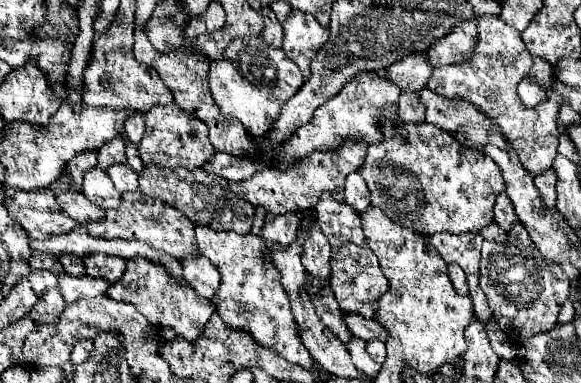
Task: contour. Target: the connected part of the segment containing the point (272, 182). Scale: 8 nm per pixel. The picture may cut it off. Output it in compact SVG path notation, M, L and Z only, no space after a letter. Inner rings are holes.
M347 142L337 152L327 152L327 154L313 152L299 166L289 168L285 172L269 166L245 182L229 184L229 188L231 188L231 192L239 194L239 198L249 200L255 208L263 206L267 212L273 212L273 214L285 214L285 212L293 212L293 210L299 212L301 208L303 210L313 208L319 202L319 194L323 190L329 190L337 202L343 202L345 178L347 178L347 174L355 172L363 164L365 150L367 150L365 142Z

